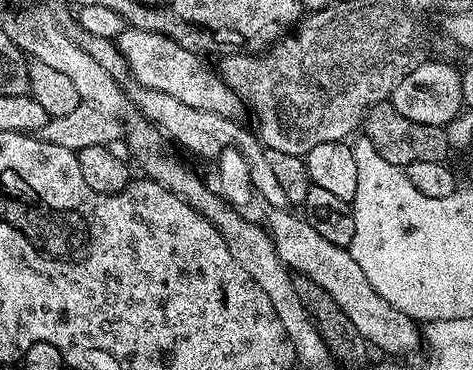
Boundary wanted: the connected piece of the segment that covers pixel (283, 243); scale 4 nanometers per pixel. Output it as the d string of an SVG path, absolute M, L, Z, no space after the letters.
M286 208L270 210L265 220L265 228L275 244L277 255L292 274L300 273L308 277L319 289L324 289L326 296L349 317L353 326L367 341L368 346L384 349L387 353L407 353L421 337L421 329L409 315L402 313L397 307L385 303L381 295L372 291L369 279L361 267L357 267L357 259L353 259L350 248L329 243L298 212L289 213Z

